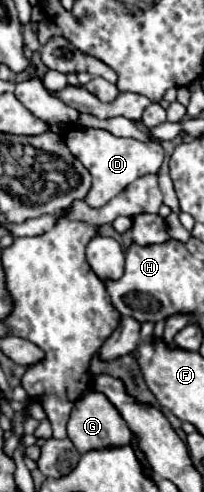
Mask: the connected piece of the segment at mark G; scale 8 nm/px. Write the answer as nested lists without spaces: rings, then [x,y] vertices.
[[[89,391],[75,403],[75,407],[71,411],[71,419],[67,423],[67,433],[79,453],[87,453],[91,449],[101,449],[101,447],[127,445],[133,439],[127,423],[121,419],[119,411],[111,405],[111,401],[103,393],[97,393],[97,391]]]

